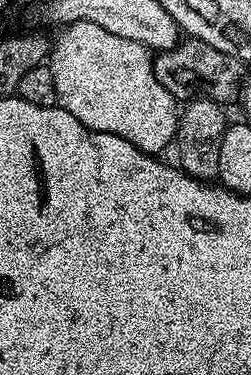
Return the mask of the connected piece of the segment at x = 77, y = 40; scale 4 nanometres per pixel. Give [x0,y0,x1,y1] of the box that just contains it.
[49,21,179,154]

